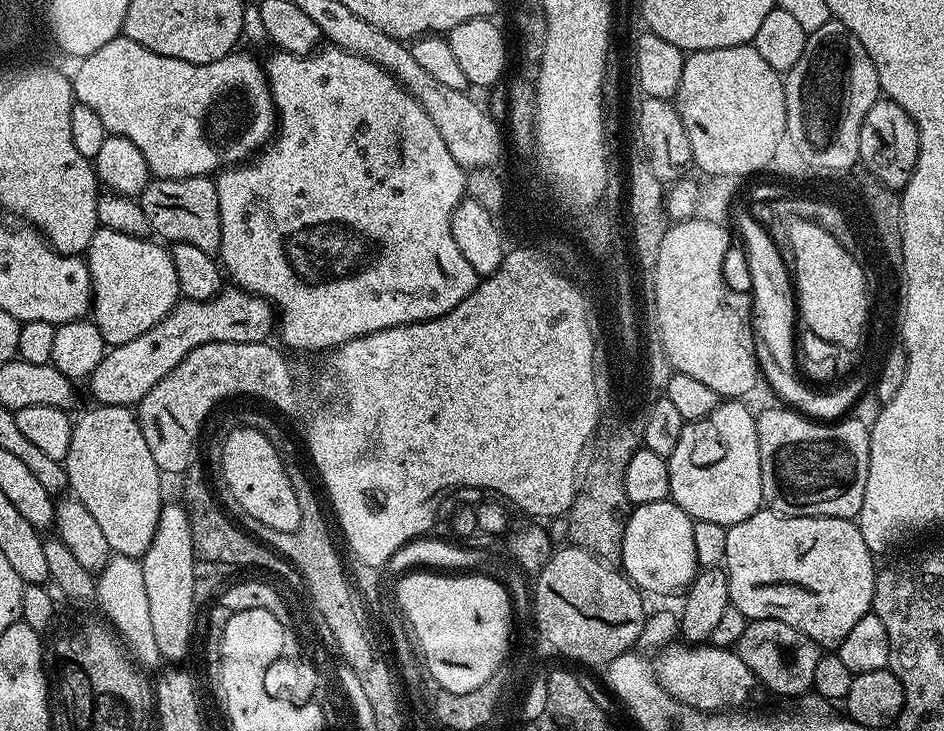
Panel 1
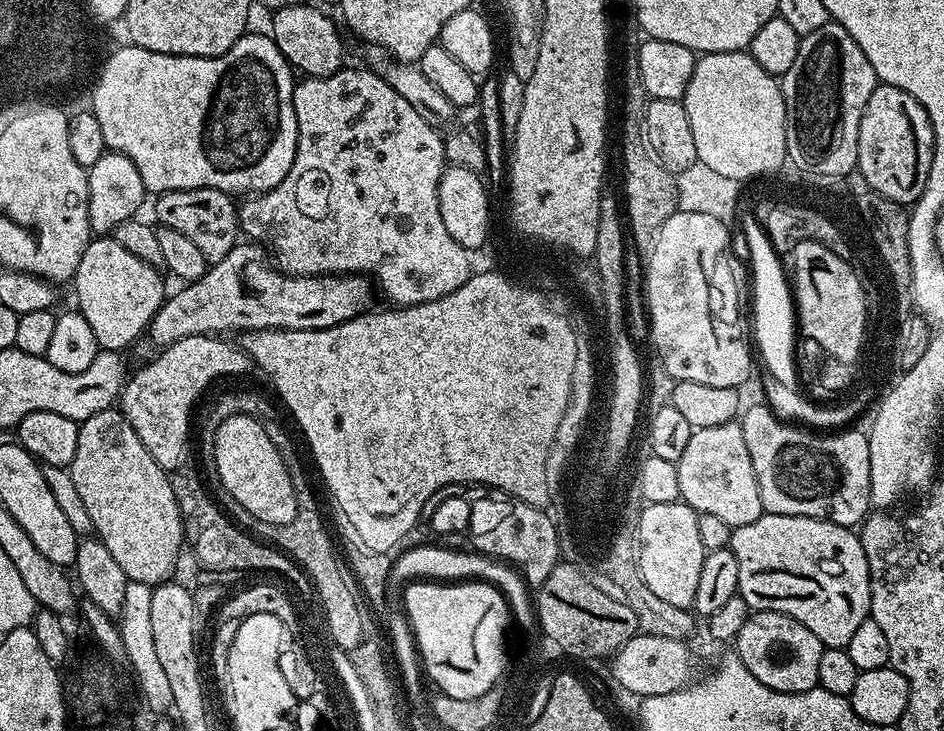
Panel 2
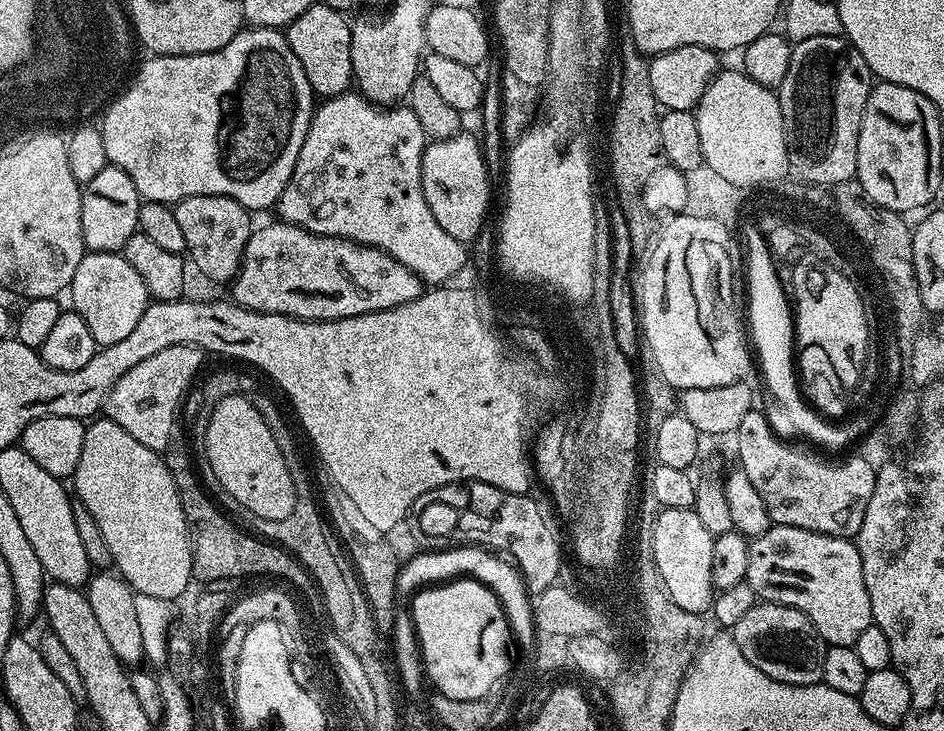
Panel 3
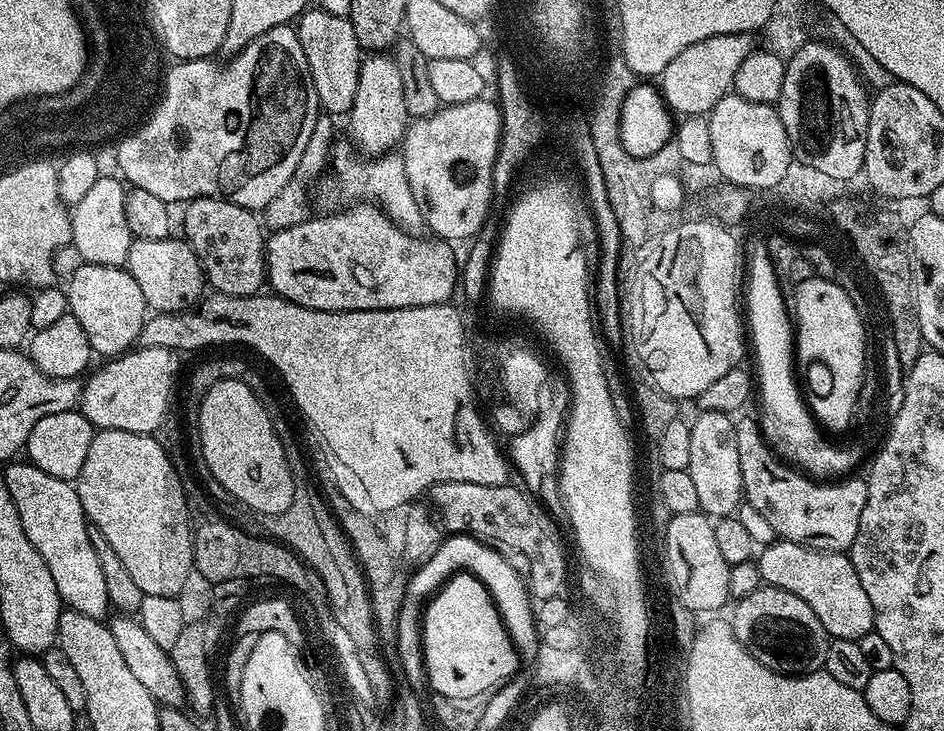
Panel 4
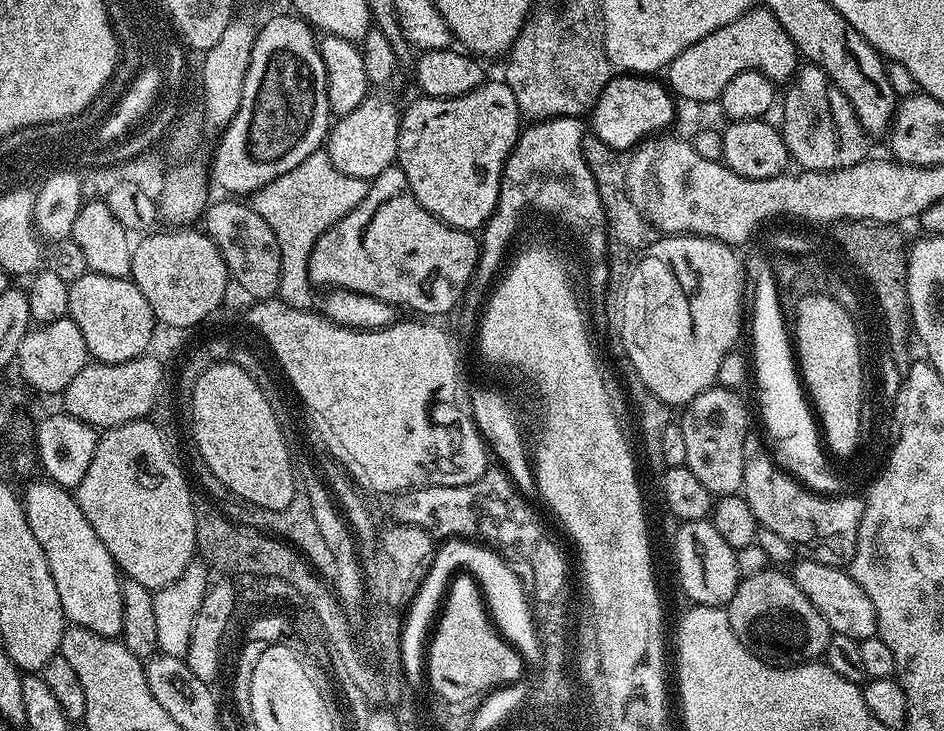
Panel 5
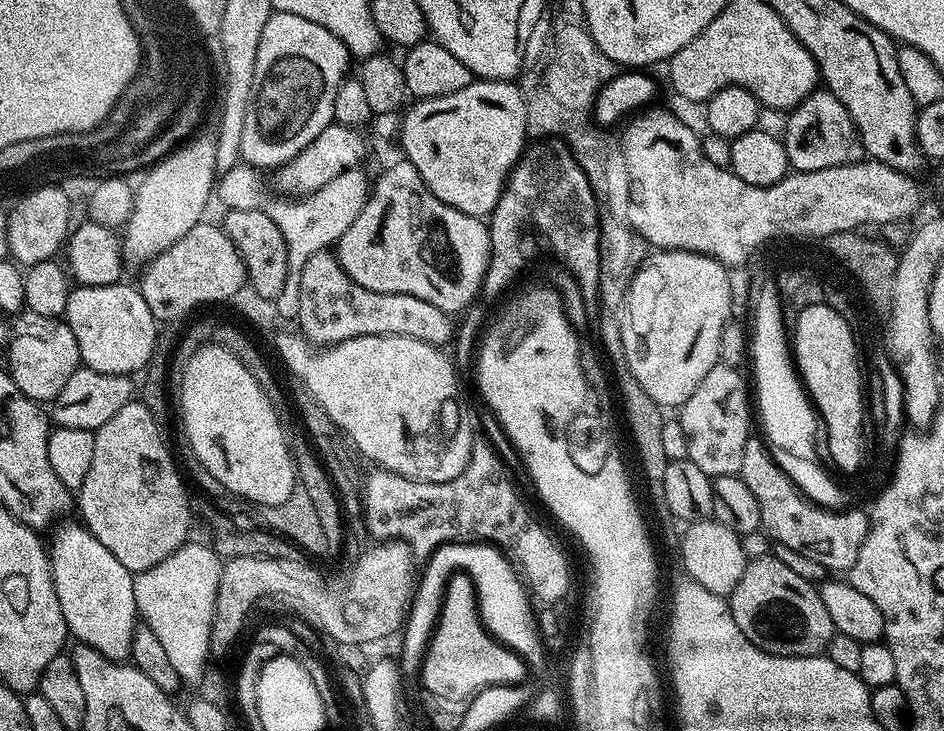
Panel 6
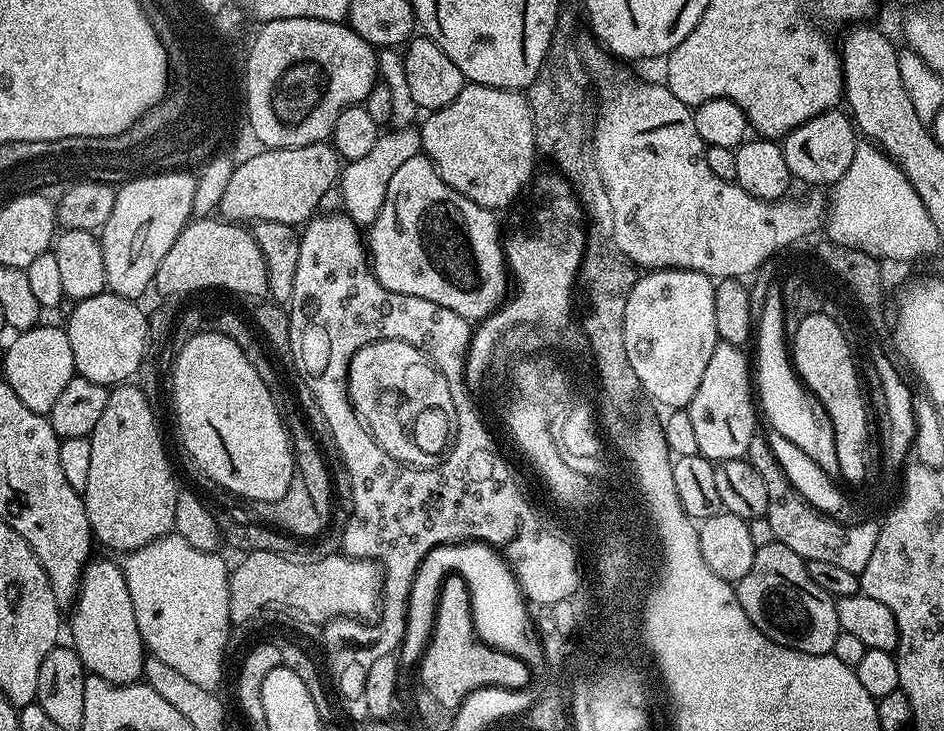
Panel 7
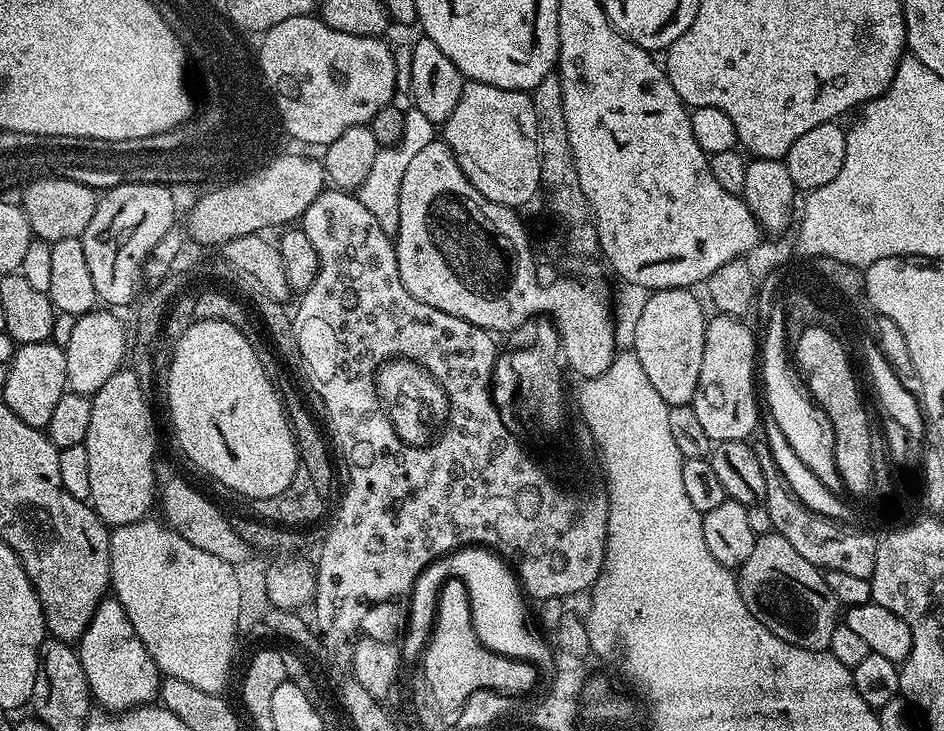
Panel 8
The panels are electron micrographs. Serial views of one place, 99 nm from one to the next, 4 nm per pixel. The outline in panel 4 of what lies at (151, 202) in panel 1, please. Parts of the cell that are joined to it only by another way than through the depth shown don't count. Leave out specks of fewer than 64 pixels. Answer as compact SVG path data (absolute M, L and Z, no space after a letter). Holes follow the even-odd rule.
M198 196L183 205L183 239L194 250L204 271L207 287L227 296L254 296L265 287L266 228L251 208L243 208L219 196Z

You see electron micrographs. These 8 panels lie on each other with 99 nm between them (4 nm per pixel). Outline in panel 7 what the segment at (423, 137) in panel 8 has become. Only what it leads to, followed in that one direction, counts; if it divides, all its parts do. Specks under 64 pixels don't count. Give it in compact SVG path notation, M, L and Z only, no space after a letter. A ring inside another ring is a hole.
M396 128L393 132L377 135L374 147L366 155L357 160L349 160L341 167L338 190L342 208L347 215L353 218L368 216L374 218L380 210L382 204L386 202L386 186L390 178L394 178L394 173L403 166L407 160L421 155L420 129Z

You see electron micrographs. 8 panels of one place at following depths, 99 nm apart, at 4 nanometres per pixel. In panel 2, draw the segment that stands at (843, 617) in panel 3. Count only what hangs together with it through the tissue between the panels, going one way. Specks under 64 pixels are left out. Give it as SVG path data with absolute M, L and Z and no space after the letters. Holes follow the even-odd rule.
M765 514L759 516L757 520L750 522L746 526L734 528L732 530L732 543L730 547L734 558L738 558L738 595L748 604L749 609L758 612L786 614L790 618L802 622L802 626L806 626L806 630L811 630L824 643L825 648L847 648L850 638L858 631L858 626L862 626L862 622L869 619L872 607L870 606L870 570L868 569L868 559L866 558L866 550L862 550L862 542L859 535L852 528L838 526L834 522L826 522L818 518Z

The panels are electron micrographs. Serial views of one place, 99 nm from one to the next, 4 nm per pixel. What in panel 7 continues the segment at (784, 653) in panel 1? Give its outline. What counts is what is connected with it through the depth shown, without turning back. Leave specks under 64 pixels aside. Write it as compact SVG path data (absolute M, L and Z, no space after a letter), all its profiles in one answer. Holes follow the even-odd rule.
M775 543L756 549L754 562L750 562L750 571L735 585L735 590L742 610L746 610L746 618L750 618L750 622L755 628L762 630L766 638L778 642L778 646L786 646L802 654L826 656L831 653L841 632L836 600L830 594L826 594L826 590L822 590L822 586L818 586L814 578L810 578L807 563L801 556L794 554L790 546Z

